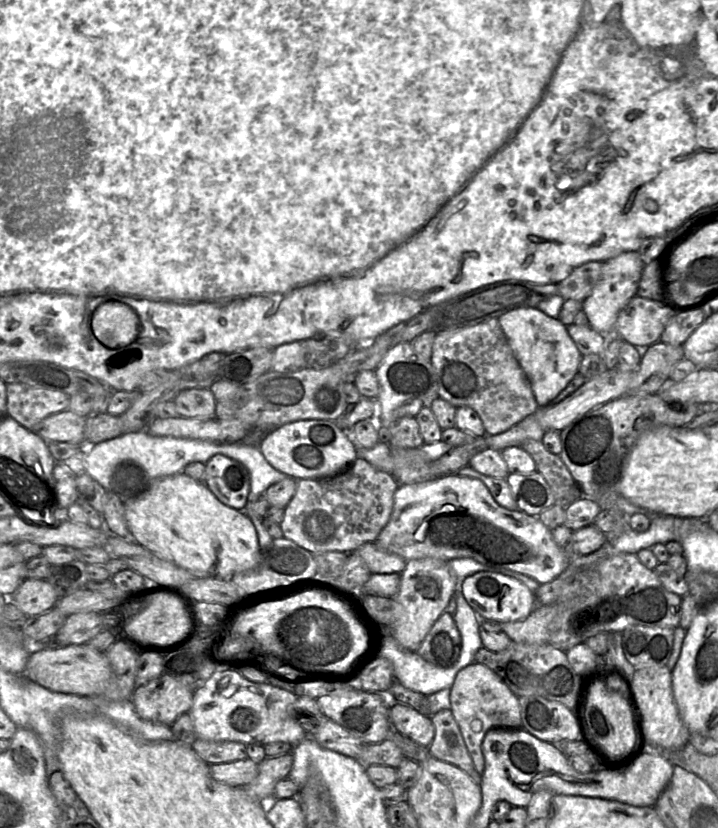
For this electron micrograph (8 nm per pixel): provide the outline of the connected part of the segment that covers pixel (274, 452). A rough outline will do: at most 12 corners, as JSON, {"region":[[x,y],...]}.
{"region":[[299,420],[259,449],[296,480],[332,477],[357,459],[332,420]]}

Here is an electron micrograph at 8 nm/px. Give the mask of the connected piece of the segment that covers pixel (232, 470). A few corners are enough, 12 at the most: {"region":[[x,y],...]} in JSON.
{"region":[[222,454],[205,465],[205,485],[238,511],[250,491],[247,468]]}

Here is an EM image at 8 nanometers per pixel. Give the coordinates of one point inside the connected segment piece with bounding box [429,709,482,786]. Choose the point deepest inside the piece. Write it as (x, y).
(448, 745)

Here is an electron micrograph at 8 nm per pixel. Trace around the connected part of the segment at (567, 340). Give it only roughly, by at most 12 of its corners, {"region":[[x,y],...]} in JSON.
{"region":[[536,307],[499,318],[539,407],[579,372],[582,354]]}

